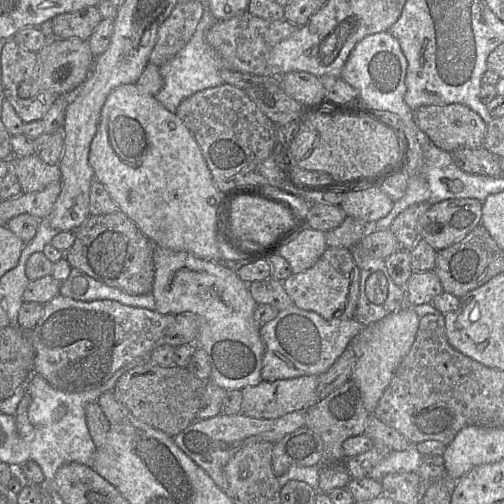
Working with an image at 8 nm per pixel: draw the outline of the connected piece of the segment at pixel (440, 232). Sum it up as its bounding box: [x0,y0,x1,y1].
[418,198,482,251]

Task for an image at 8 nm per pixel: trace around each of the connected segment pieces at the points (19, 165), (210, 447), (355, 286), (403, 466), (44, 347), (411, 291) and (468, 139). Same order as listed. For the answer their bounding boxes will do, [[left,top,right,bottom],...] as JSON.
[[9,154,61,193],[172,411,306,491],[283,248,360,320],[368,445,422,481],[30,294,175,393],[406,270,443,305],[413,104,487,152]]

